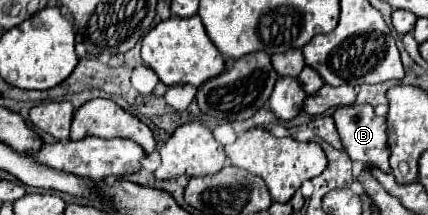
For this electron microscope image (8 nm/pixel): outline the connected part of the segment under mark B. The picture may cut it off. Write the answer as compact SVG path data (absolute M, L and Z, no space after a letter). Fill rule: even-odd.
M352 104L352 106L342 106L334 112L336 128L342 140L344 150L350 154L352 160L358 160L368 166L376 166L382 172L390 172L388 164L388 144L386 144L386 120L382 116L376 116L374 108L370 104Z

